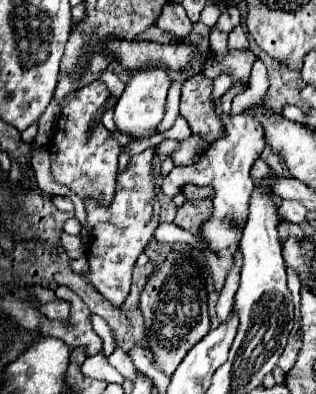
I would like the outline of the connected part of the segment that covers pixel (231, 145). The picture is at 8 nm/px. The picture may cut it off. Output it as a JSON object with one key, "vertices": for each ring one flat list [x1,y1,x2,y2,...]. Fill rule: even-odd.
{"vertices":[[249,114,239,116,219,116,225,132,223,138,215,140,205,154,199,158,195,166,177,166,173,174,168,174,160,184,160,190,169,197,174,197,186,184,197,186,209,186,213,188,213,214,203,226,199,228,197,240,203,242,203,248,199,248,205,254,205,262,215,262,215,290,221,292,225,278,229,270,235,264,233,254,239,252,239,238,243,236,243,226,247,222,247,210,249,210,249,198,255,188,249,170,251,164,259,158,261,150,265,148,263,140,263,126,253,120]]}

